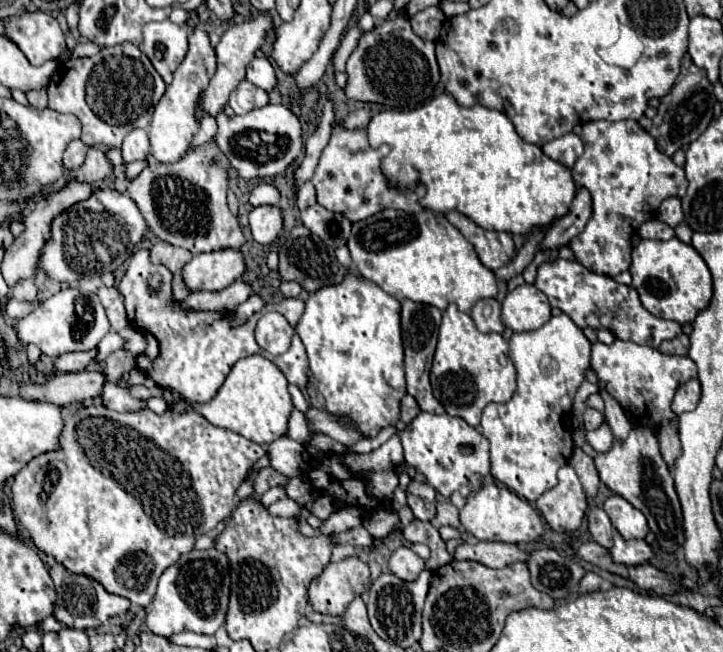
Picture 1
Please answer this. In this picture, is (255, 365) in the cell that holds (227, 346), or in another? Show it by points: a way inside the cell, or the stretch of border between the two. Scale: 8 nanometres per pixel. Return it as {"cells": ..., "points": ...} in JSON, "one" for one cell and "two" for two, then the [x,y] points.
{"cells":"two","points":[[190,403],[209,402],[225,381],[231,368],[241,358],[247,358],[247,356],[264,356],[285,373],[288,383]]}

